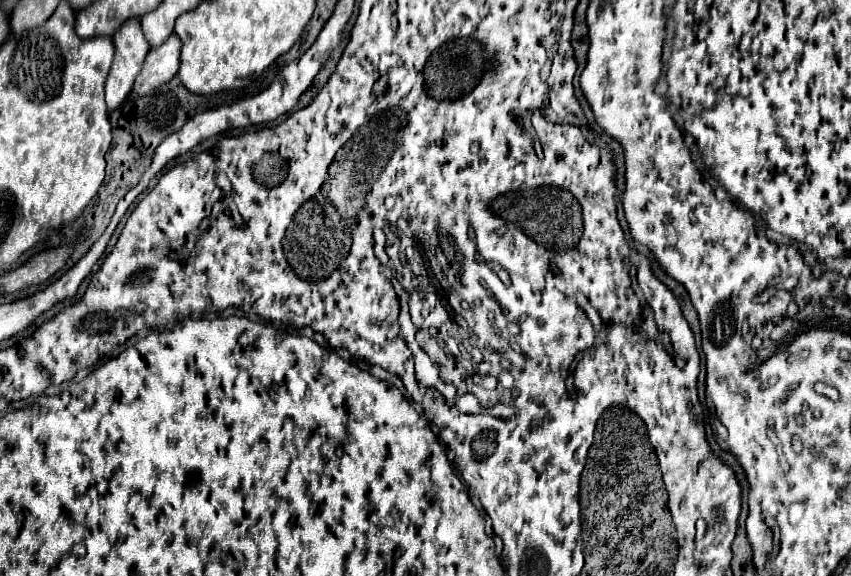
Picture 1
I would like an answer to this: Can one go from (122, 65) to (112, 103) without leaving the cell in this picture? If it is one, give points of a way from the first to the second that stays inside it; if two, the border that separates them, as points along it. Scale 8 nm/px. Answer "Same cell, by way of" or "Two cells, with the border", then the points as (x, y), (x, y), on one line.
Same cell, by way of (123, 88)

